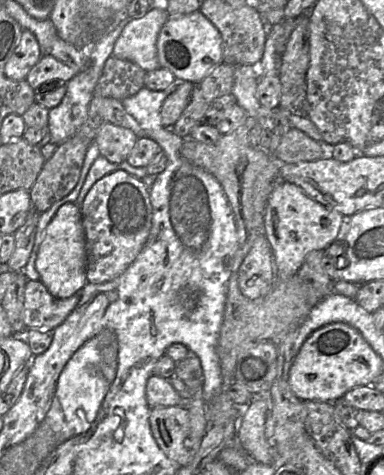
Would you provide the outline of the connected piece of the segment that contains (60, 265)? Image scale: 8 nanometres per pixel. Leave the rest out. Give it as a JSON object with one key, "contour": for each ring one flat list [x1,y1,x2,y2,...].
{"contour":[[75,203,63,204,46,227,45,237,40,244,35,267,40,281,49,293,58,299,66,299,81,292,85,284,87,254,81,208]]}

